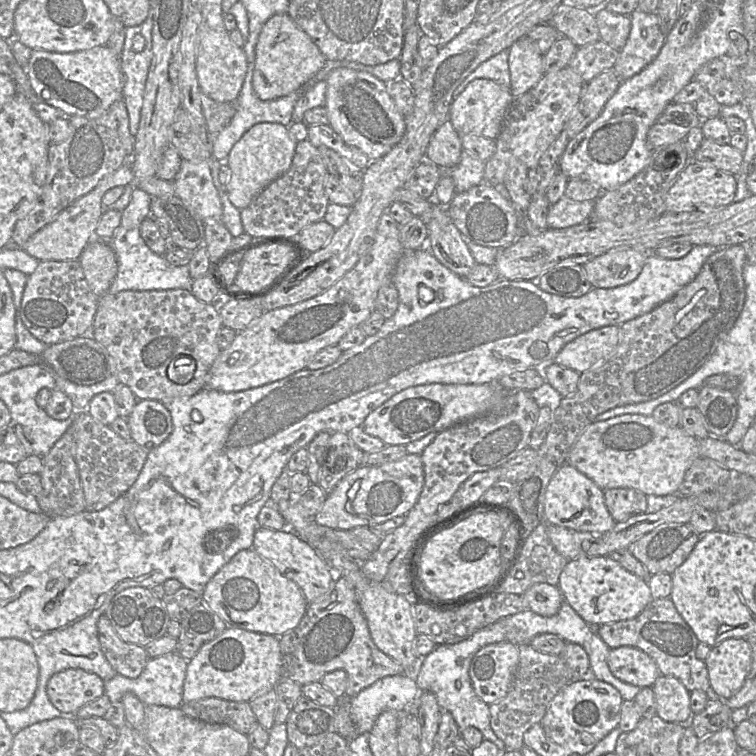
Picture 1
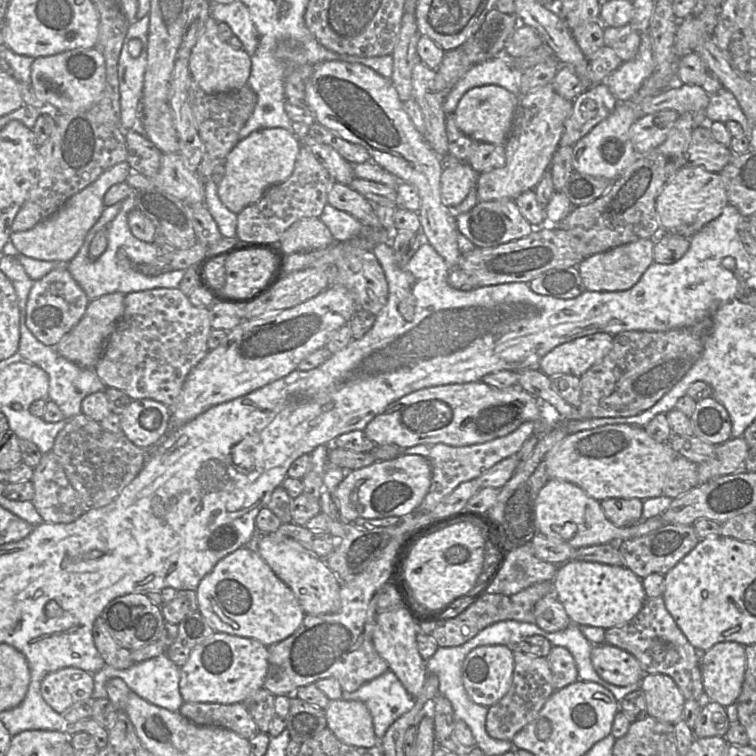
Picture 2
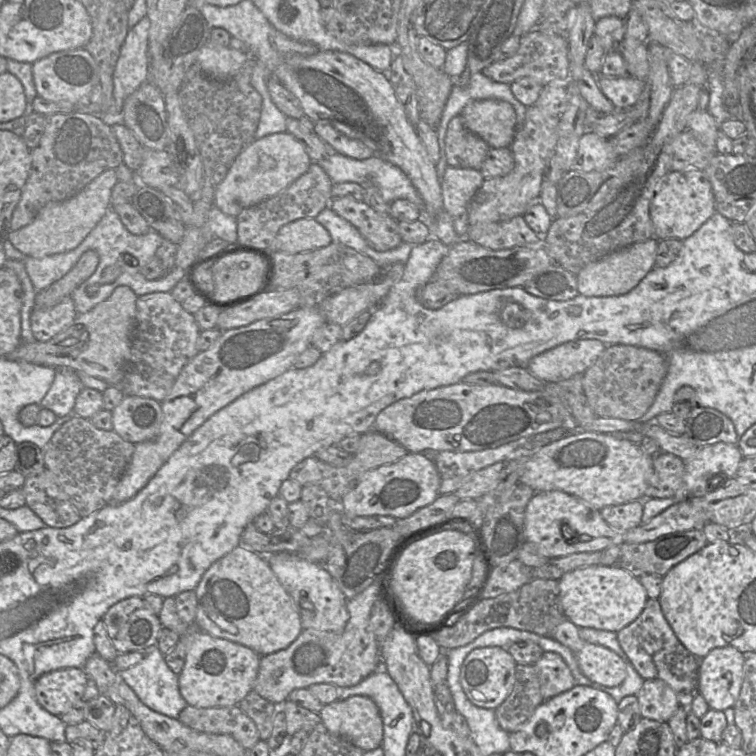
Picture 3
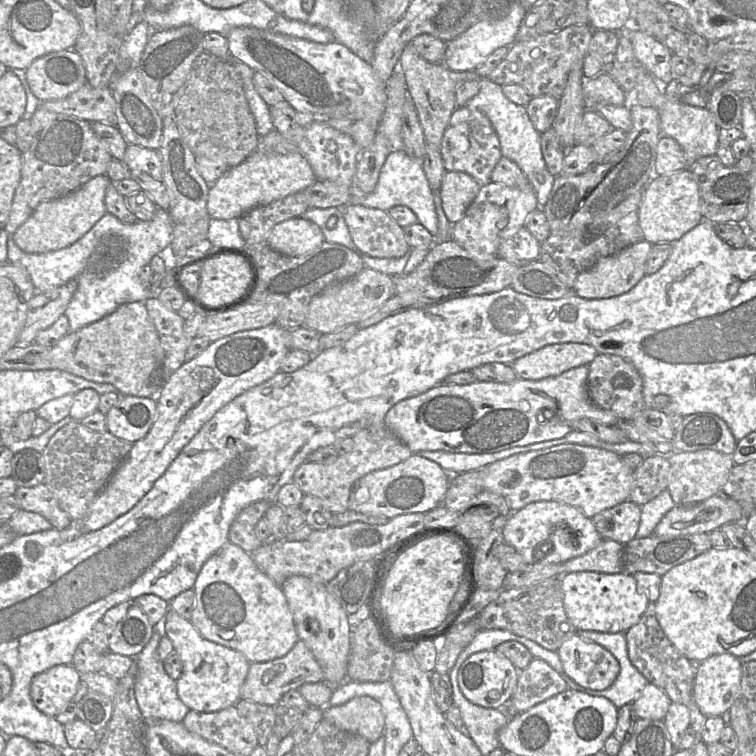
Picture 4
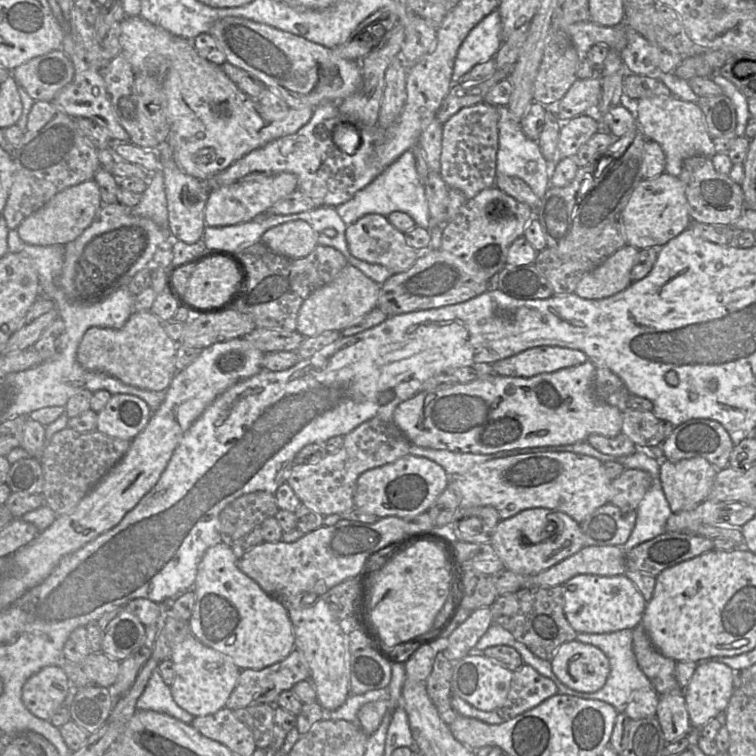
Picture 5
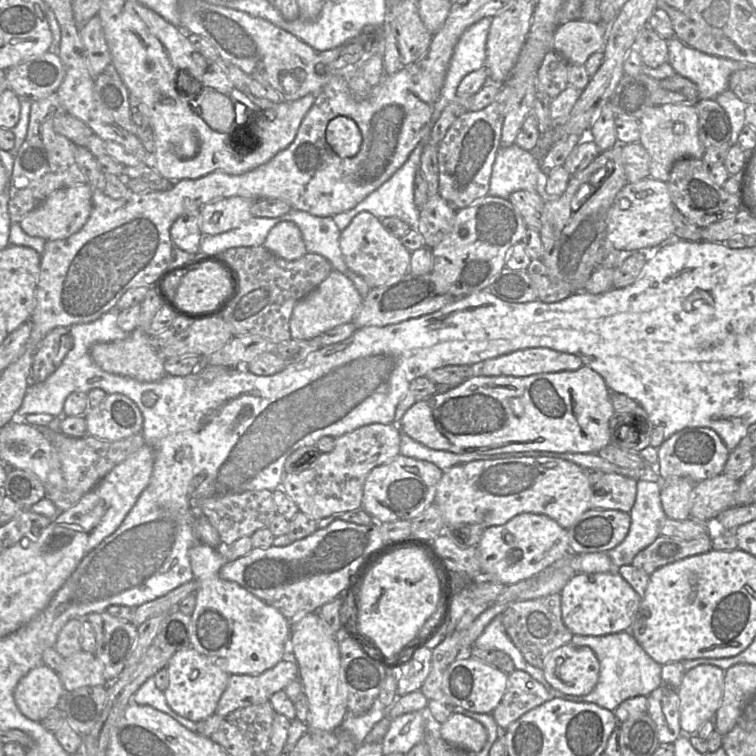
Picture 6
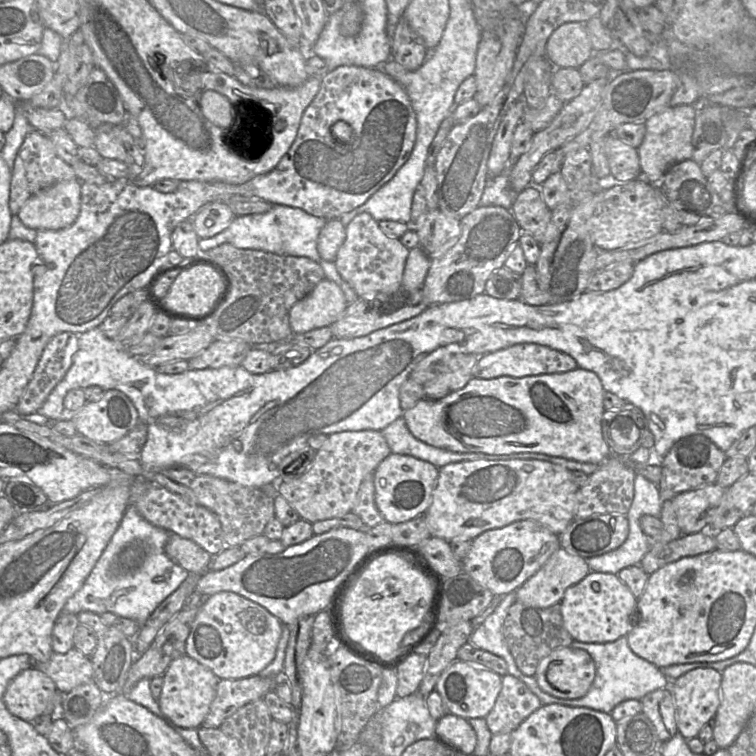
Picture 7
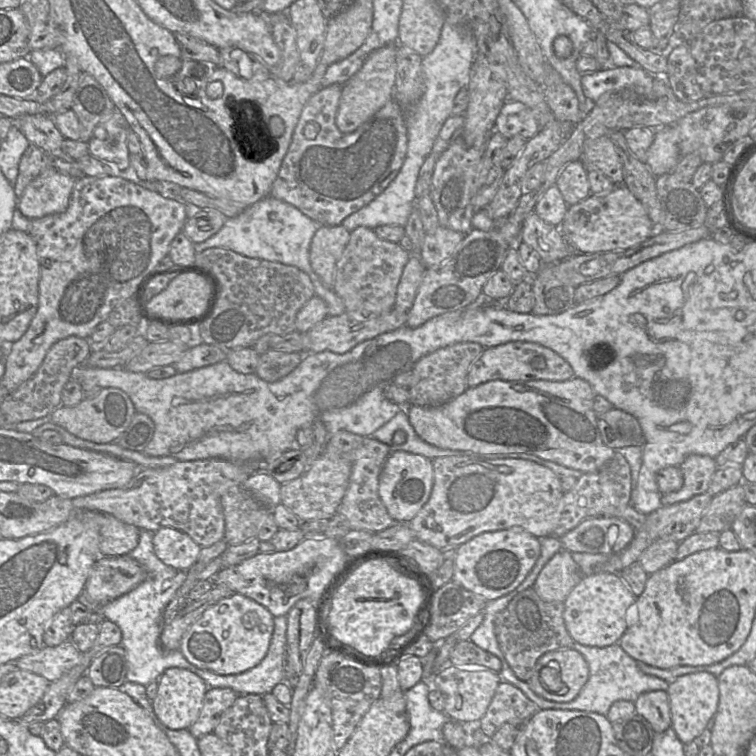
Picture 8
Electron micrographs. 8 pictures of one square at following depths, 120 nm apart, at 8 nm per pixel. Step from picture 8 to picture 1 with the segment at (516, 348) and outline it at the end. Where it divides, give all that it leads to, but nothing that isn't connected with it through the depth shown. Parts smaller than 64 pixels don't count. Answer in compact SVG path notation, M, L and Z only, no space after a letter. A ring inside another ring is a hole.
M620 326L594 329L566 344L554 362L581 374L605 362L614 354L619 341Z

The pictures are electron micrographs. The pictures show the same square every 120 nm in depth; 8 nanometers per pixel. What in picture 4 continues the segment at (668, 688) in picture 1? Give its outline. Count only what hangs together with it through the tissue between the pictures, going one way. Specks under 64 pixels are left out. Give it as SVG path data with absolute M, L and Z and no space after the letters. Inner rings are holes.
M648 683L631 704L638 718L663 720L671 700L659 687Z

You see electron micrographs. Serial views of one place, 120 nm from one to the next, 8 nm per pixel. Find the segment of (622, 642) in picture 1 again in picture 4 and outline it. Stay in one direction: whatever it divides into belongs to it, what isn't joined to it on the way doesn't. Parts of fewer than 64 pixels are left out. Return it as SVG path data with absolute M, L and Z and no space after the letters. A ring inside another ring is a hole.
M649 602L640 620L625 632L631 663L651 684L663 690L671 702L689 706L695 678L695 663L680 653L661 629L655 613L655 603Z

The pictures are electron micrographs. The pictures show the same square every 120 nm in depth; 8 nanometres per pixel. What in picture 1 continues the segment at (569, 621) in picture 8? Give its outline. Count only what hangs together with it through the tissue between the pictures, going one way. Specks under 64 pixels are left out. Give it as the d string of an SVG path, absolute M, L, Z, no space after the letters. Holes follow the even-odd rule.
M610 556L579 557L568 561L559 576L558 588L564 601L590 626L632 619L639 615L652 600L647 579L641 579L629 572Z

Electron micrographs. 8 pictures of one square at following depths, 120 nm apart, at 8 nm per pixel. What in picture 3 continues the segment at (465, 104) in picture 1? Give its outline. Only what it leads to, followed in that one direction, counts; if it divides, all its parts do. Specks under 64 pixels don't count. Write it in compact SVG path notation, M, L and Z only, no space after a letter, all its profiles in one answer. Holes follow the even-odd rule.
M496 99L473 100L460 116L468 130L480 136L492 148L510 147L517 130L513 106Z

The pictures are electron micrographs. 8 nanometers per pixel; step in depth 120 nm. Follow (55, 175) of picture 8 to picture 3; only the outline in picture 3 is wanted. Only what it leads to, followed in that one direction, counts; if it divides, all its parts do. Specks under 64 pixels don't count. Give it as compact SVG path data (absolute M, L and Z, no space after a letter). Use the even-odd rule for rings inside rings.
M108 169L102 172L73 197L61 202L46 204L31 223L18 230L10 231L7 235L7 240L23 254L37 259L75 249L100 222L106 212L112 209L111 193L118 181L115 169Z

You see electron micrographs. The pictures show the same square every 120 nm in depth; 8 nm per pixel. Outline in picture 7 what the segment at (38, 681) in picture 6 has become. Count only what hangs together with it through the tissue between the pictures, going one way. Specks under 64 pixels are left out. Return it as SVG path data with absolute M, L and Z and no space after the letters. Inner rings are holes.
M36 662L20 672L8 684L3 701L8 711L20 719L32 722L45 714L57 691L53 680L36 667Z

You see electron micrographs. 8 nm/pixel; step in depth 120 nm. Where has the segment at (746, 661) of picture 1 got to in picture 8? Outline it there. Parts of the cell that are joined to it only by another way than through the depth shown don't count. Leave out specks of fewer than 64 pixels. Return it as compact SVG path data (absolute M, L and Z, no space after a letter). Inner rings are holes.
M696 672L678 677L667 690L670 702L671 727L679 740L686 744L693 741L705 729L719 705L718 678L712 673Z

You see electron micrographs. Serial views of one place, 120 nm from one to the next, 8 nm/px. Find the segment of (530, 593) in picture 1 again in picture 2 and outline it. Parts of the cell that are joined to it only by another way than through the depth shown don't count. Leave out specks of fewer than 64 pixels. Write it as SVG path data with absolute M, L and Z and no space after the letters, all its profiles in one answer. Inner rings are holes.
M555 589L554 595L546 595L537 601L534 607L534 617L537 626L546 632L558 632L564 630L572 623L566 614L563 605L555 597Z

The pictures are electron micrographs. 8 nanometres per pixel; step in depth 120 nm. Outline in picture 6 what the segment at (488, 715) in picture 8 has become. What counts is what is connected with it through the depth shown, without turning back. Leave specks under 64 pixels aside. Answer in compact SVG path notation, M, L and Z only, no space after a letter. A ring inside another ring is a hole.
M515 669L508 675L505 693L491 714L500 729L505 730L526 712L552 698L541 683L525 671Z

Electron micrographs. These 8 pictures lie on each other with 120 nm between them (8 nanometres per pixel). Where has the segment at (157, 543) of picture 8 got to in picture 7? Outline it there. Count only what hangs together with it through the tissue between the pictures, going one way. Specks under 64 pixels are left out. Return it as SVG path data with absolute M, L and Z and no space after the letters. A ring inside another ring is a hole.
M171 534L166 545L166 555L189 573L203 574L210 570L213 558L200 545L177 534Z

